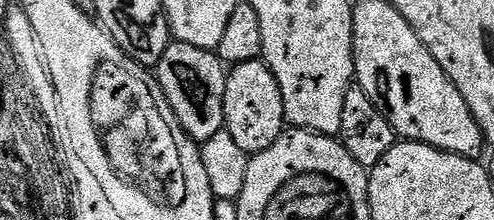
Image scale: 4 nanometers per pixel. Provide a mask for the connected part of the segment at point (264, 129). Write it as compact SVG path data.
M263 60L231 66L224 96L224 129L234 135L234 143L238 143L244 153L255 155L270 148L285 128L282 91L278 79L274 79Z

